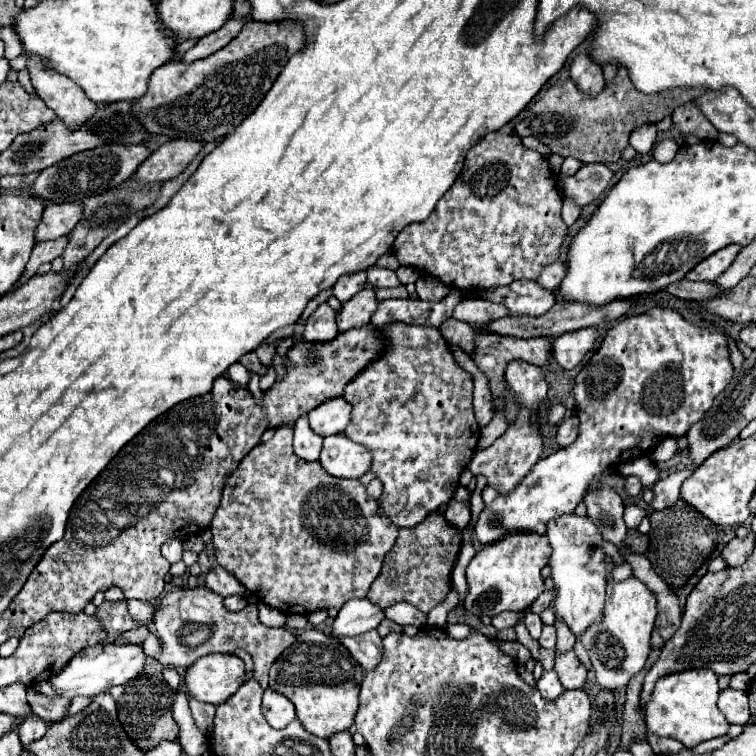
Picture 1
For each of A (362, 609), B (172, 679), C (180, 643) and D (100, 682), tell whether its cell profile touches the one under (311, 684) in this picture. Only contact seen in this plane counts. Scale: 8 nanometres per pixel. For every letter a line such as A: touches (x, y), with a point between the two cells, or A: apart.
A: touches (332, 635)
B: apart
C: touches (277, 658)
D: apart

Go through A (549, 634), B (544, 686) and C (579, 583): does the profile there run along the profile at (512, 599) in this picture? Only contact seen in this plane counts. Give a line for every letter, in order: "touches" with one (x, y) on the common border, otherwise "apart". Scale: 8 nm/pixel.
A: apart
B: apart
C: touches (549, 547)

